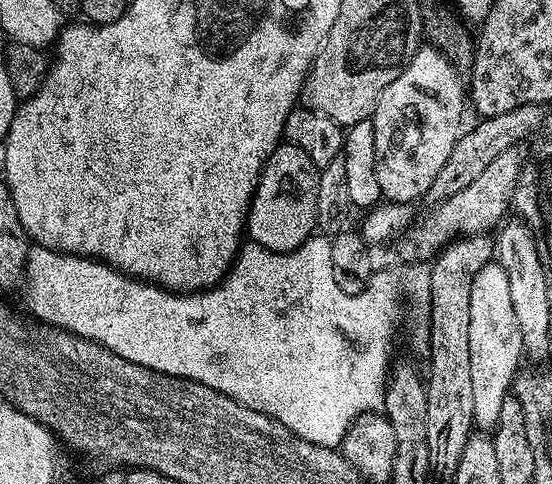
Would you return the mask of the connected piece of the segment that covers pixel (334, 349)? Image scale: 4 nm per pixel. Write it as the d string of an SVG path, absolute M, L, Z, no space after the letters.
M313 236L305 240L301 246L294 248L290 252L285 254L276 254L273 250L267 250L264 246L257 246L255 244L244 244L240 247L239 254L236 255L236 261L232 263L231 270L220 279L219 282L214 286L208 287L207 290L201 290L199 292L173 292L171 290L166 290L162 286L157 286L150 282L145 282L139 278L133 278L131 274L123 274L121 270L116 269L114 266L109 266L107 262L101 262L95 258L86 258L83 254L64 254L61 250L51 250L45 246L38 246L35 244L29 245L28 248L28 262L24 266L24 279L22 282L24 290L24 298L28 301L28 310L33 314L33 319L39 320L45 326L51 326L57 330L68 330L71 334L77 334L80 338L85 338L91 342L96 342L99 346L104 346L110 352L114 352L118 356L122 356L122 360L130 360L134 364L138 364L142 368L150 368L154 372L159 374L168 374L172 378L188 378L191 382L201 382L206 384L210 388L214 388L218 392L222 392L226 396L230 396L234 400L238 400L243 404L243 406L249 406L254 408L258 412L262 412L266 416L270 416L274 420L278 420L286 428L290 428L293 432L298 435L302 440L307 442L313 442L319 446L330 446L333 448L339 447L340 441L346 436L346 432L350 428L350 424L354 419L356 419L359 414L370 414L376 411L379 411L384 404L384 392L388 384L390 377L390 361L388 362L388 357L392 354L392 337L396 334L396 305L399 304L400 298L405 298L406 301L412 305L412 310L414 313L420 317L420 320L427 319L428 317L428 297L430 296L430 269L427 265L424 264L399 264L393 270L380 270L377 269L373 273L372 278L366 284L366 288L362 292L357 294L347 294L342 292L336 286L336 281L332 275L332 265L330 264L330 248L332 247L331 241L324 236Z

